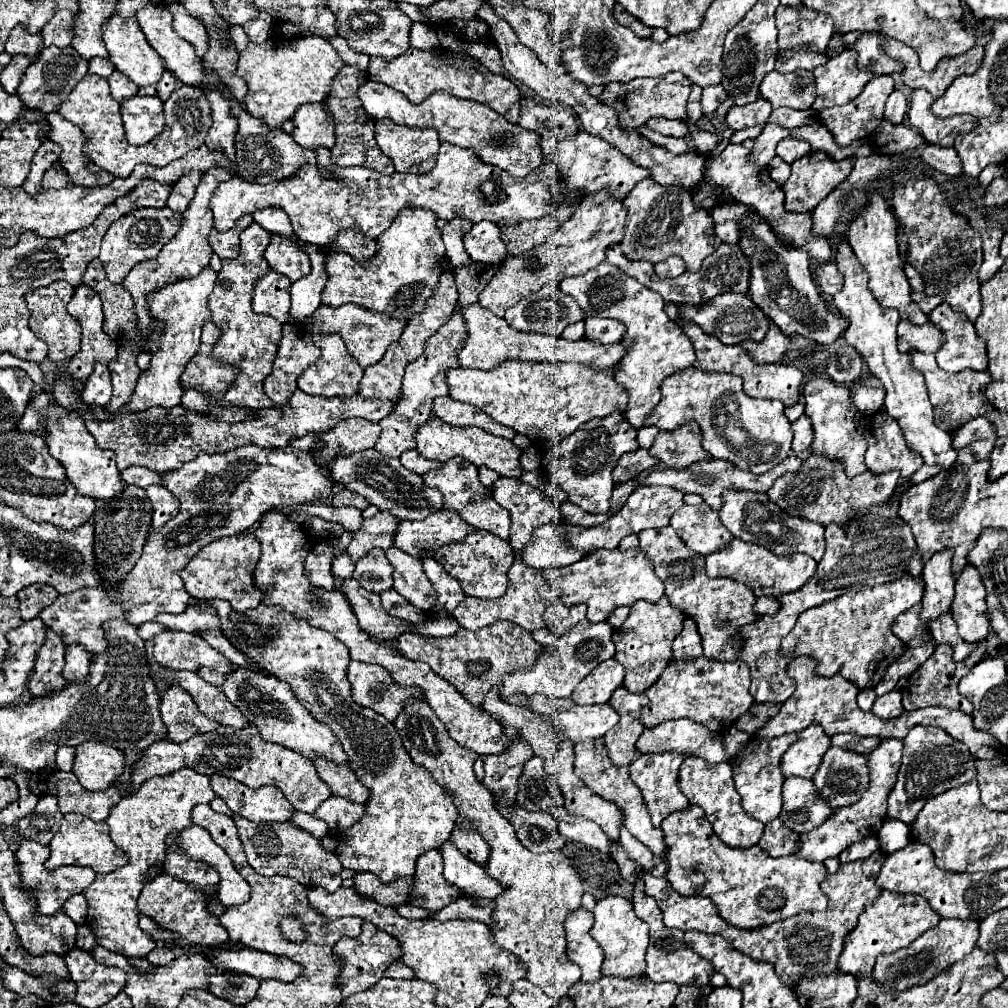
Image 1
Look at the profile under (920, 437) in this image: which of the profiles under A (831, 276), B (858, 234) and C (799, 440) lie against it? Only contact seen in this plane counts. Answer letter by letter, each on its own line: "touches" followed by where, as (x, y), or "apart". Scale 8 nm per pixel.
A: touches (840, 273)
B: touches (868, 280)
C: apart

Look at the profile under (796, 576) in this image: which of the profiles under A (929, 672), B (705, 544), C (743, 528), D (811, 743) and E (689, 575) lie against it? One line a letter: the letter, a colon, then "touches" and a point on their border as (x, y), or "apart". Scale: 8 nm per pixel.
A: apart
B: touches (721, 549)
C: touches (773, 552)
D: apart
E: touches (729, 578)

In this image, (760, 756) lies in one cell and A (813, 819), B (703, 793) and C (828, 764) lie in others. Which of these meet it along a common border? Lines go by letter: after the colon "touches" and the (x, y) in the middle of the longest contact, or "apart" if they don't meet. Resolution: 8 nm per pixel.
A: touches (781, 797)
B: touches (740, 796)
C: apart

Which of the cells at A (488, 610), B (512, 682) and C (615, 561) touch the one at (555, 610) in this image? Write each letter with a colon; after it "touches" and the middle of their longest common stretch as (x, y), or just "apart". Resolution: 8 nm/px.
A: touches (545, 611)
B: touches (572, 626)
C: touches (576, 604)

